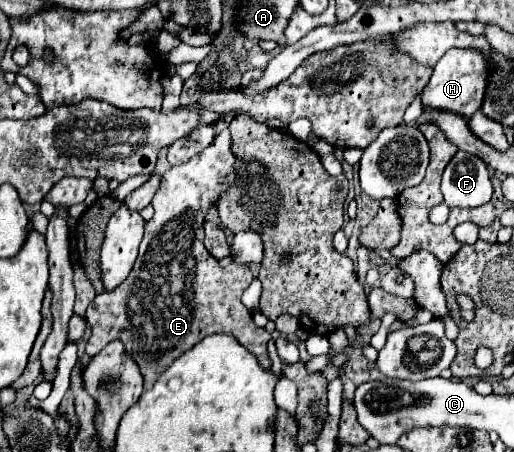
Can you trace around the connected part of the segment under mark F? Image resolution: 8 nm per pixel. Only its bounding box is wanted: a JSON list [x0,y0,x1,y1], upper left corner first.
[441,152,493,208]

